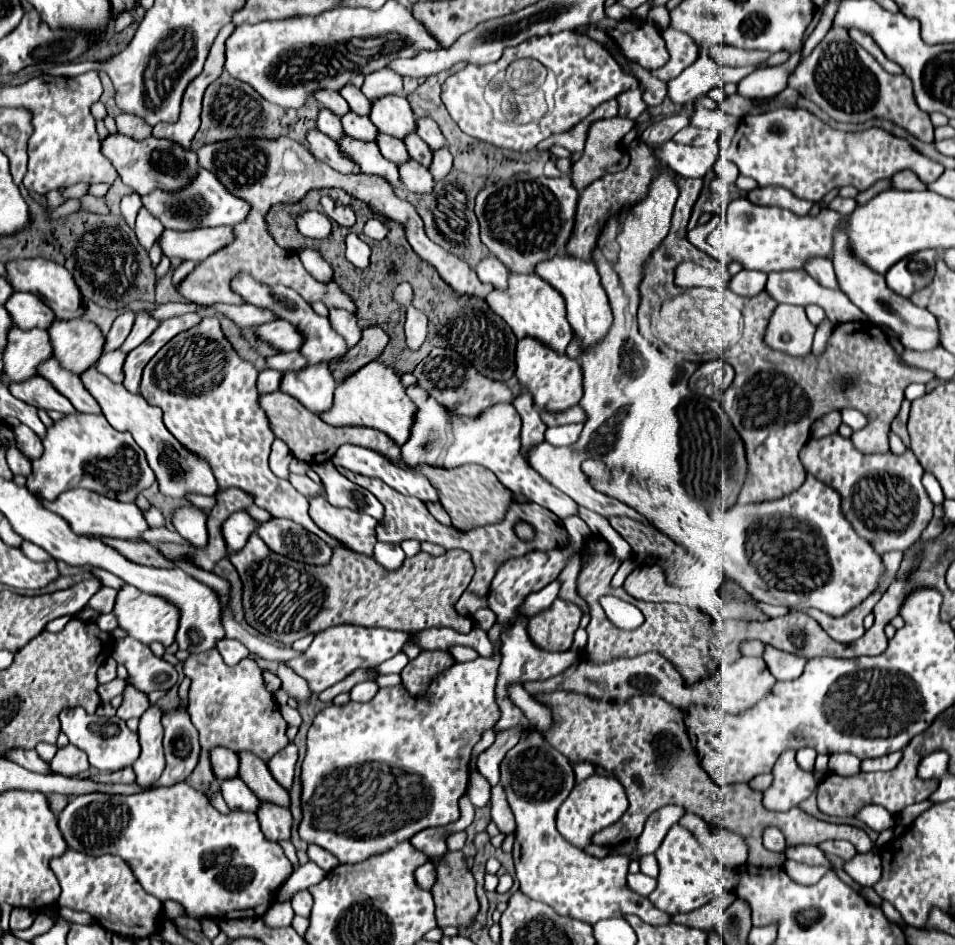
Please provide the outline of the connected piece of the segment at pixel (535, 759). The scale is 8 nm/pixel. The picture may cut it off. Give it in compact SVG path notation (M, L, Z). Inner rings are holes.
M525 730L521 740L507 752L501 762L501 784L517 820L515 842L521 848L521 856L515 860L515 868L519 890L525 896L545 902L561 916L577 918L589 924L625 914L635 914L651 926L663 926L671 922L671 916L657 910L645 896L627 890L625 872L629 862L637 860L637 852L643 852L645 856L653 854L661 846L669 826L679 822L679 818L685 814L683 806L669 804L655 810L647 818L643 834L635 840L635 850L631 854L625 856L611 852L605 858L593 858L581 848L569 844L555 828L557 810L573 790L575 776L569 762L565 762L565 756L557 754L557 750L553 750L553 746L549 746L549 742L545 742L537 730Z

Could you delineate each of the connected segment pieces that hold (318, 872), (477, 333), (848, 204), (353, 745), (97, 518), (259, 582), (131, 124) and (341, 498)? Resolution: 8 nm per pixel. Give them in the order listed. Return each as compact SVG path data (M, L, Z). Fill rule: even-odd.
M307 862L305 866L297 866L291 874L291 878L285 882L285 886L281 886L279 894L277 894L277 900L279 902L285 902L289 900L297 890L303 890L303 888L309 888L317 882L321 882L321 878L325 878L325 872L315 864L315 862Z
M325 188L325 190L311 190L307 192L307 196L295 204L275 204L269 212L267 212L267 226L269 232L273 236L273 240L285 248L285 250L297 250L301 246L309 246L309 248L317 248L321 250L323 258L331 264L333 268L333 282L355 302L357 306L357 320L359 326L381 326L387 334L389 334L389 344L385 346L383 354L377 358L377 362L393 368L397 374L403 372L411 372L413 366L417 366L417 362L421 362L421 358L425 358L433 346L441 346L441 348L451 348L451 350L467 350L467 360L487 378L491 380L499 380L505 382L513 376L515 372L515 344L517 338L513 334L513 330L505 324L503 318L497 318L497 314L487 306L485 300L477 298L477 296L469 296L469 294L459 294L453 288L449 288L441 276L437 274L437 270L427 264L425 260L421 260L413 248L409 246L407 238L405 238L405 228L397 222L387 222L387 226L391 228L391 232L387 234L385 240L373 240L367 238L363 234L363 226L369 218L375 218L377 214L361 200L351 198L351 208L357 214L357 224L351 228L343 228L337 222L333 224L333 230L327 238L323 240L313 240L307 238L303 234L299 234L293 216L299 212L307 212L307 210L323 210L319 204L319 198L323 194L333 196L333 188ZM355 232L359 238L363 238L369 246L371 246L371 264L365 270L355 268L347 258L345 258L345 236ZM399 282L409 282L413 288L413 306L419 308L421 312L427 314L429 318L429 332L427 332L427 340L423 342L423 346L419 350L411 350L405 344L405 334L403 334L403 324L405 324L405 308L401 308L395 300L393 300L393 290L399 286Z
M839 196L829 204L831 210L835 210L835 212L839 212L843 216L849 216L855 210L855 206L857 206L855 200L851 200L851 198L839 198Z
M495 624L489 630L489 638L495 642L497 654L495 658L477 658L473 662L455 662L453 666L449 666L449 670L443 670L438 674L430 684L427 692L421 696L411 696L407 692L407 688L403 684L397 686L389 686L389 688L379 688L379 692L365 704L357 704L357 702L347 702L345 706L327 706L323 712L319 712L307 732L307 754L301 766L301 812L303 812L303 820L299 824L299 836L301 840L305 840L307 844L317 844L325 850L329 850L331 854L335 854L339 858L341 864L357 864L367 860L369 856L375 854L383 854L387 850L391 850L393 846L397 846L403 840L409 840L413 834L431 828L431 826L447 826L449 822L459 818L459 798L461 794L467 790L467 782L469 782L469 754L473 750L473 746L481 740L485 730L493 730L497 720L499 720L499 708L495 702L495 684L497 684L497 668L499 668L499 634L501 634L501 626Z
M81 488L67 490L65 494L57 498L57 502L45 502L45 506L49 506L49 510L53 510L57 516L69 522L75 534L95 534L95 536L109 536L109 538L141 540L141 532L149 528L141 510L135 504L117 502L117 500L111 500L91 490L81 490Z
M251 534L243 550L229 554L229 562L235 566L243 582L243 610L245 610L247 624L285 646L291 646L295 640L307 634L319 634L339 624L379 626L389 630L405 628L407 632L415 632L417 628L431 628L431 626L447 626L457 632L471 632L473 628L471 618L459 616L455 612L457 600L467 590L475 574L471 554L463 550L447 550L439 558L427 552L419 552L413 558L405 558L401 568L385 570L369 556L353 554L345 548L333 548L333 556L325 566L313 566L275 554L273 550L269 550L269 546L265 546L265 542L257 534Z
M123 112L123 114L115 116L115 124L117 124L119 134L125 134L129 138L143 140L143 138L151 136L151 126L143 118L139 118L139 116Z
M333 462L315 464L313 468L321 476L325 492L327 492L327 500L333 506L349 508L349 510L355 510L355 512L363 512L363 514L373 516L375 520L383 518L381 502L369 490L365 490L365 488L357 486L355 482L347 480L345 476L341 476L337 472L337 468L333 466Z

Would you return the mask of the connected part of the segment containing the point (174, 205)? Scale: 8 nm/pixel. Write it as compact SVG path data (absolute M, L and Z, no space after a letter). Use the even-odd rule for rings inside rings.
M199 170L197 176L185 188L175 192L155 188L153 192L141 196L141 202L149 210L149 214L161 220L163 228L171 228L171 230L195 230L203 226L233 226L243 222L249 214L249 204L241 202L241 198L221 188L221 182L217 182L217 178L213 178L209 170Z

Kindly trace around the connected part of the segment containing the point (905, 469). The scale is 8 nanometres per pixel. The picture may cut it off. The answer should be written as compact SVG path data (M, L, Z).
M829 434L819 440L811 438L803 446L799 458L807 474L831 486L841 496L843 516L879 556L891 550L905 552L919 540L933 518L933 502L921 484L923 468L909 448L899 456L893 452L861 454L849 438Z

